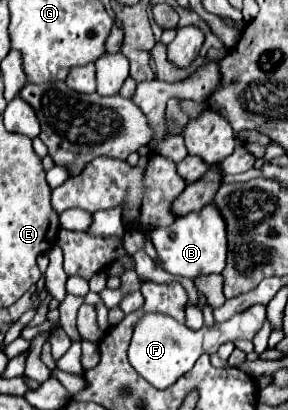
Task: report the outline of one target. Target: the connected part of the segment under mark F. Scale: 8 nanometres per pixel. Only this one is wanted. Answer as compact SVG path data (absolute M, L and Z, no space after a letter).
M256 304L256 306L232 316L226 322L214 322L212 326L202 326L200 330L190 330L184 324L172 320L170 316L148 314L134 328L128 358L130 358L130 364L134 366L134 370L144 380L148 380L154 388L164 390L164 388L172 386L182 374L186 374L204 352L212 354L224 342L252 340L256 336L256 332L262 328L264 318L266 318L266 306Z

